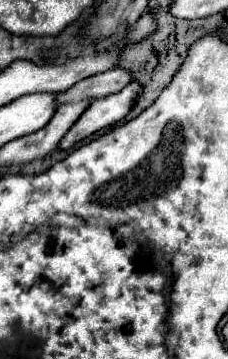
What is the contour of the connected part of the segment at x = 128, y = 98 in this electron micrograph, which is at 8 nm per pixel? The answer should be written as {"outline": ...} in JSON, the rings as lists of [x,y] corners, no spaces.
{"outline":[[[130,82],[118,94],[110,94],[106,98],[92,102],[76,120],[76,124],[66,132],[66,136],[60,140],[60,150],[68,150],[80,140],[96,134],[98,130],[104,130],[120,122],[130,112],[140,92],[142,92],[142,86],[136,82]]]}

